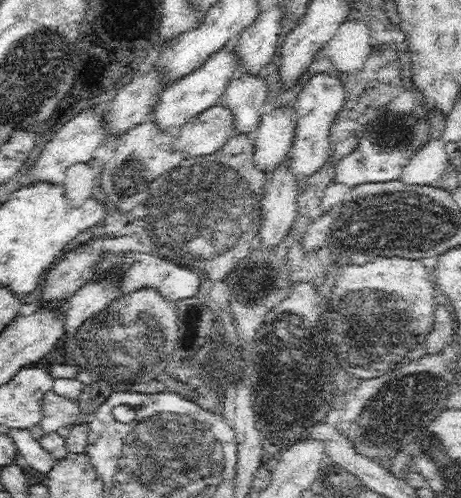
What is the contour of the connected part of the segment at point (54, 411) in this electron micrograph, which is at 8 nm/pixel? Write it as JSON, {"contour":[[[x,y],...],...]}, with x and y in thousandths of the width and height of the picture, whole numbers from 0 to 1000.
{"contour":[[[108,783],[91,799],[91,843],[85,847],[100,873],[128,859],[150,857],[176,835],[169,807]]]}

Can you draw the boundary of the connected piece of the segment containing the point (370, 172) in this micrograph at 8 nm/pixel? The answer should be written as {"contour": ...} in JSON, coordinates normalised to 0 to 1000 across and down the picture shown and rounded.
{"contour":[[[831,219],[794,253],[777,297],[729,329],[727,353],[714,365],[768,378],[787,367],[870,361],[876,333],[889,325],[889,317],[902,309],[902,303],[915,301],[933,281],[928,273],[933,253],[911,237],[898,237],[894,229],[896,225],[885,225],[876,233],[859,233],[839,225],[839,219]]]}

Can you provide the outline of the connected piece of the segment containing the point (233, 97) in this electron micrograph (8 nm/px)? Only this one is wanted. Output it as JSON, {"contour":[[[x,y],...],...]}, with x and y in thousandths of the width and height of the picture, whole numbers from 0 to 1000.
{"contour":[[[518,143],[497,165],[475,209],[501,221],[514,267],[553,271],[566,233],[579,217],[577,201],[575,157]]]}

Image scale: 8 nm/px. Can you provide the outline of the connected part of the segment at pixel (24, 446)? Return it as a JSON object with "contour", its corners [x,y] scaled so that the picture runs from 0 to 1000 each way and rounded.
{"contour":[[[65,861],[7,863],[26,878],[37,908],[50,916],[59,932],[91,952],[104,952],[124,926],[102,904],[95,904],[69,876]]]}

